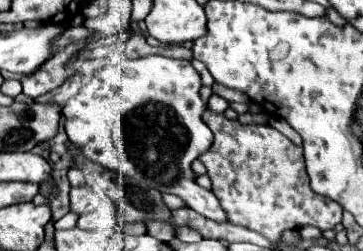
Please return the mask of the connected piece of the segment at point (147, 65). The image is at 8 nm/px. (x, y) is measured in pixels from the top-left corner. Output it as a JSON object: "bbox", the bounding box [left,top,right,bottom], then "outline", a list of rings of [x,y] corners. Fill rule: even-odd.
{"bbox":[61,55,227,221],"outline":[[[149,55],[135,61],[129,59],[129,71],[125,71],[123,65],[103,67],[79,89],[75,97],[67,101],[67,107],[63,107],[61,113],[65,117],[67,137],[89,161],[143,181],[161,193],[173,193],[181,197],[187,207],[213,221],[227,221],[225,211],[221,209],[215,195],[197,185],[197,175],[191,169],[191,163],[213,143],[213,133],[203,121],[205,103],[199,97],[199,89],[199,73],[191,67],[189,61],[169,59],[163,55]]]}

